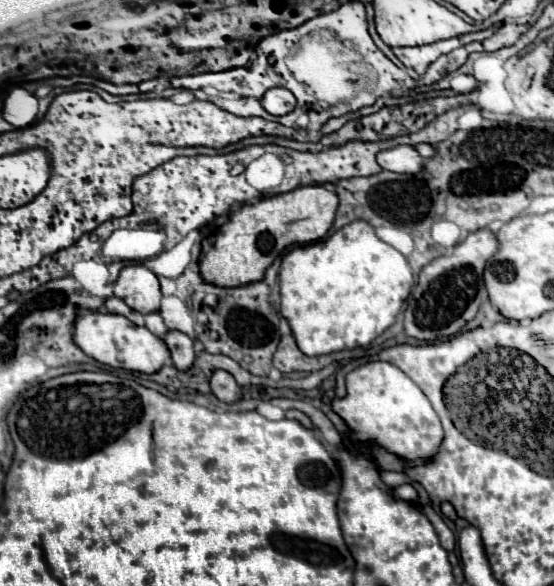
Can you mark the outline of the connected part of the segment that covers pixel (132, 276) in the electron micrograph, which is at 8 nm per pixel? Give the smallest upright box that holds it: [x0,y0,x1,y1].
[115,264,161,314]

